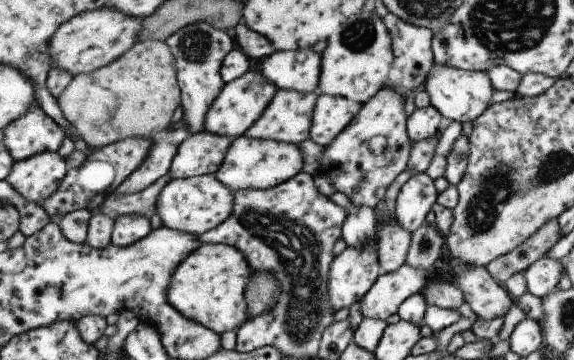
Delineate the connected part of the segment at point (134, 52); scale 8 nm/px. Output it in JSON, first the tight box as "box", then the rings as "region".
{"box":[58,40,182,149],"region":[[[139,40],[111,64],[75,75],[58,98],[66,120],[81,134],[89,149],[103,149],[129,138],[157,138],[163,134],[182,104],[176,55],[164,40]]]}

